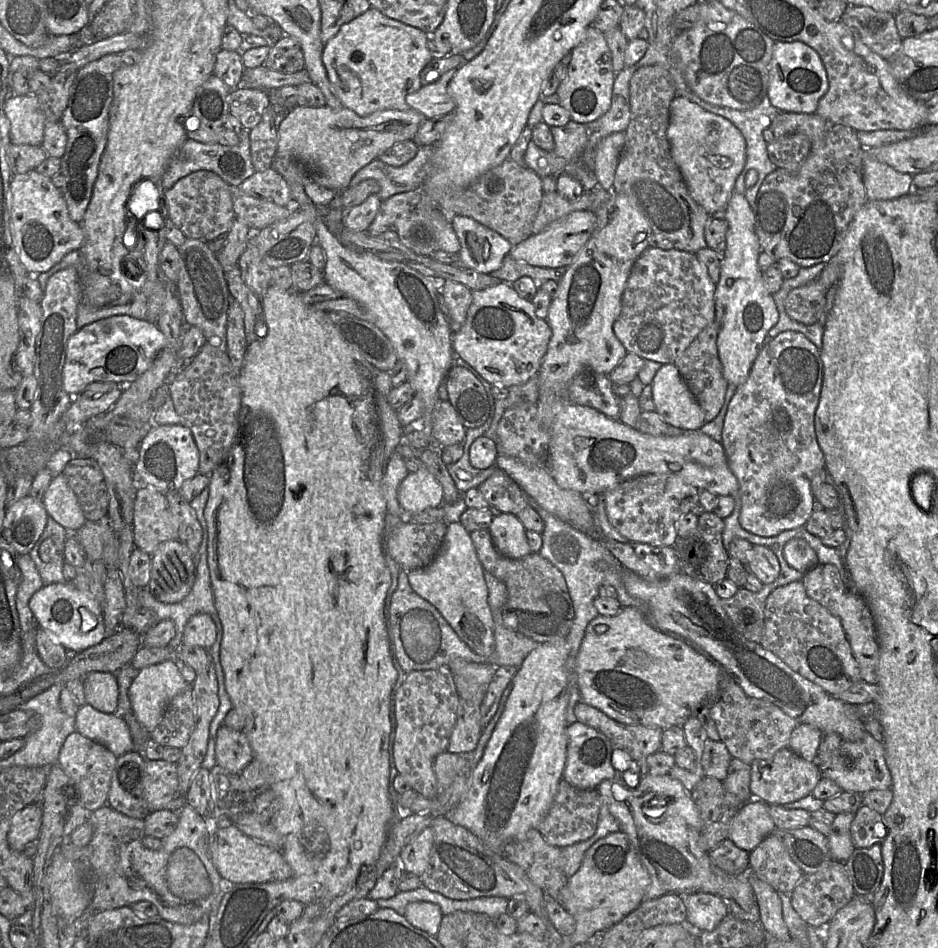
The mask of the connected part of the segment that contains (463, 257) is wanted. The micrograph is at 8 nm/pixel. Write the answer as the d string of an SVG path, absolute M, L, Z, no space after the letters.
M461 215L451 216L451 223L460 242L458 264L461 264L464 268L488 275L501 268L503 259L513 248L513 245L508 240L469 217Z

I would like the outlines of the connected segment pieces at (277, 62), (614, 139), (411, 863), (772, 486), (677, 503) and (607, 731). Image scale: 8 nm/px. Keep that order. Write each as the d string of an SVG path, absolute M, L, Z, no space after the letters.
M284 35L272 45L264 65L283 73L295 73L305 69L300 42L292 36Z
M614 132L602 139L596 149L595 173L606 191L613 189L615 171L625 145L625 132Z
M430 826L424 828L406 844L399 855L398 864L403 871L422 876L429 867L434 834Z
M785 331L774 337L768 344L765 344L753 363L748 379L737 387L733 395L722 431L722 446L725 450L728 466L739 483L739 495L741 497L741 511L739 516L740 525L747 531L762 536L773 537L785 530L805 526L813 510L817 507L811 482L814 475L825 468L825 456L821 450L815 431L815 413L820 400L820 393L823 384L823 362L818 349L805 335L796 331Z
M674 472L646 474L623 481L612 489L604 492L608 518L617 531L631 542L652 546L674 547L678 541L678 521L699 503L700 491L697 487L686 483Z
M580 701L574 708L578 722L603 733L609 740L612 750L629 754L638 765L639 783L649 772L649 758L660 749L662 729L642 725L623 725L604 714L599 709Z

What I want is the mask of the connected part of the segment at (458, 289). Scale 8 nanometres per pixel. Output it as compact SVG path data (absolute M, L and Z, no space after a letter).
M446 280L441 289L441 297L448 310L452 332L455 333L466 321L472 303L472 291L463 284Z

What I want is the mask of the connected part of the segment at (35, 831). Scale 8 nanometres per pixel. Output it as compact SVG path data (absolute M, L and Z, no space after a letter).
M33 802L18 812L11 821L8 843L11 849L23 852L26 846L36 841L42 826L41 802Z

